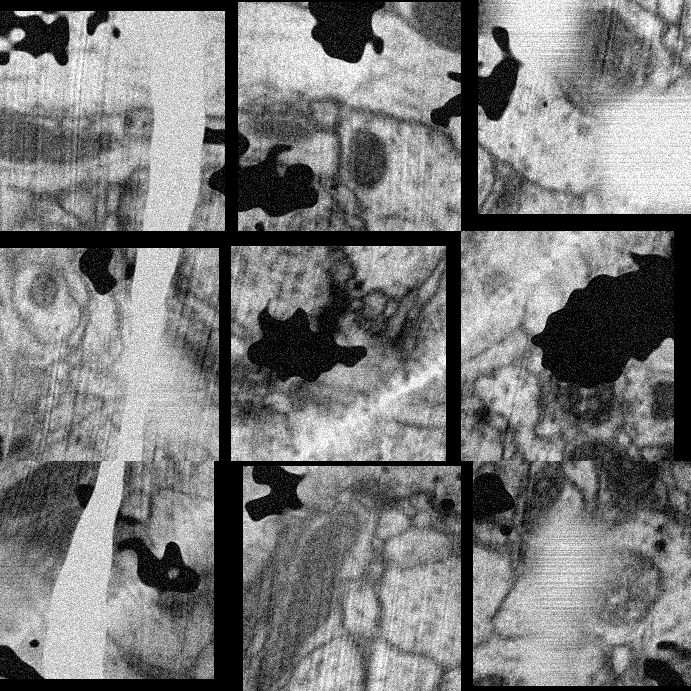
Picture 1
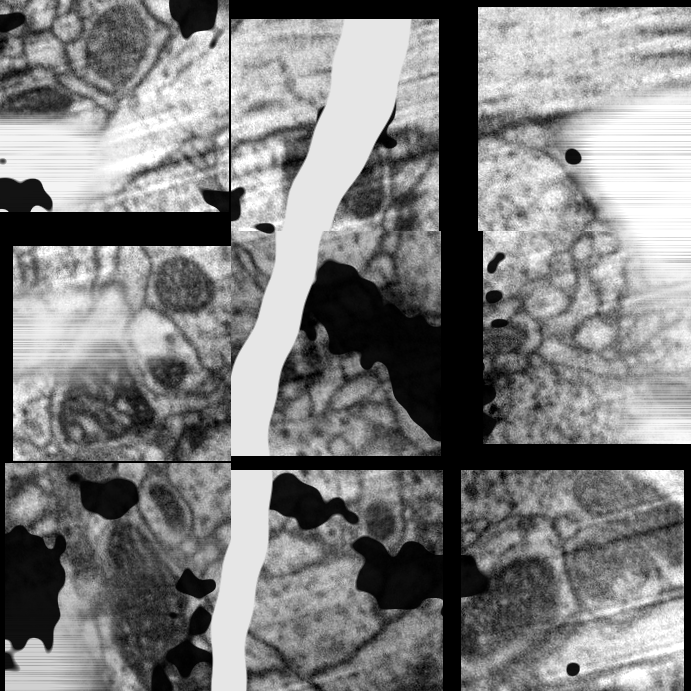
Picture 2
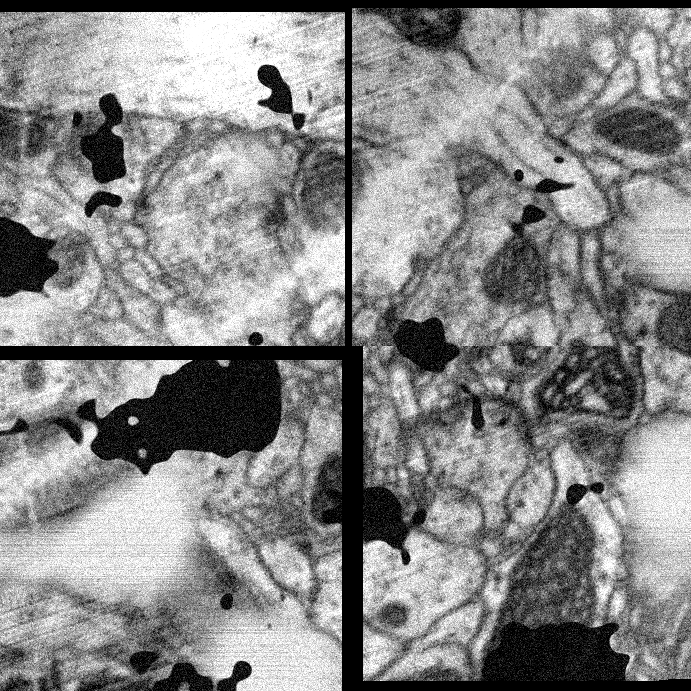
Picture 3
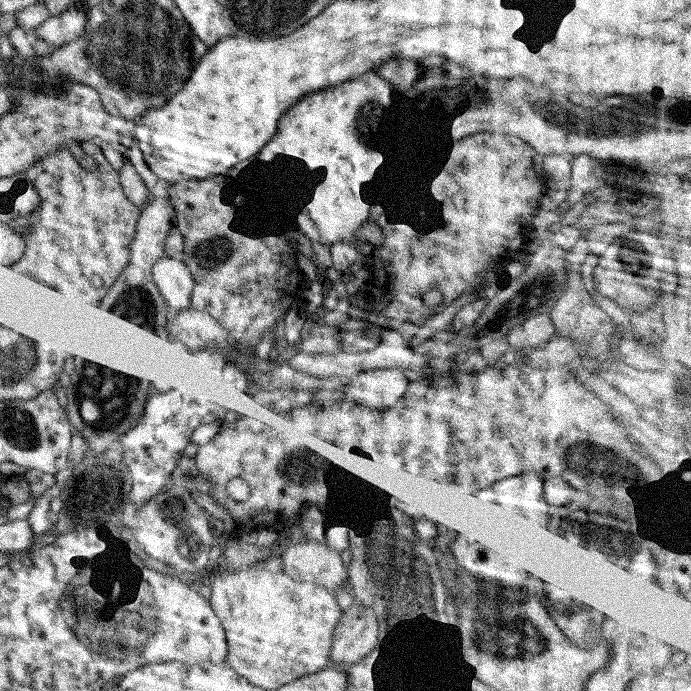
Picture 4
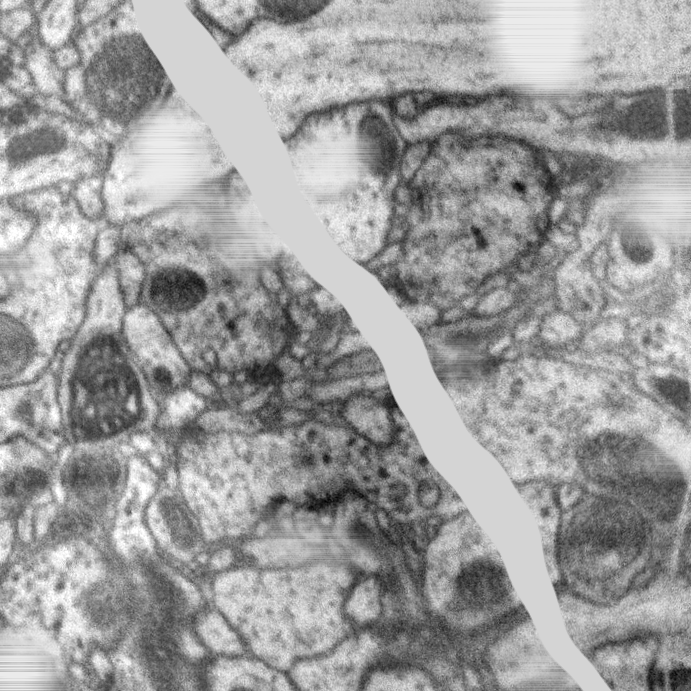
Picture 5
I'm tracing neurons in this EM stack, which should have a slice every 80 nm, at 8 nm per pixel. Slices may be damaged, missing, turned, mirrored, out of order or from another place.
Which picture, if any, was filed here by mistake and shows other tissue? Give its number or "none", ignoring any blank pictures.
none

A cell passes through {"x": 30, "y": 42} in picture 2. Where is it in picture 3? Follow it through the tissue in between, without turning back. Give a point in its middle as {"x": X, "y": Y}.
{"x": 623, "y": 82}

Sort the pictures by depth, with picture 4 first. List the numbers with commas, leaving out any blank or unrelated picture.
4, 1, 5, 2, 3

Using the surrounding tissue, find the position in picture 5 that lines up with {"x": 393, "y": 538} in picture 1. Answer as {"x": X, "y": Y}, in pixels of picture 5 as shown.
{"x": 320, "y": 547}

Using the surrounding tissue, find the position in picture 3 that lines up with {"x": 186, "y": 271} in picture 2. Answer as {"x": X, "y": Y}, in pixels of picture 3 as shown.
{"x": 507, "y": 262}

